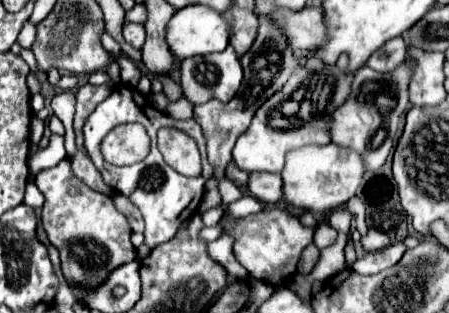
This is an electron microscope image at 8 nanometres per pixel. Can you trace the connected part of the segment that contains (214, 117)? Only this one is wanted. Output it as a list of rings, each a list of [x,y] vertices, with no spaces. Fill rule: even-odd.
[[[263,18],[261,24],[259,24],[259,34],[257,34],[253,46],[241,56],[241,66],[243,66],[245,76],[243,76],[243,84],[241,84],[237,96],[227,104],[219,102],[219,100],[209,100],[205,104],[197,104],[195,114],[193,114],[193,118],[203,128],[203,134],[207,138],[209,162],[211,162],[213,168],[217,168],[215,178],[219,180],[219,192],[221,192],[221,198],[223,198],[223,206],[227,206],[227,204],[231,204],[231,202],[235,202],[237,198],[243,196],[239,186],[231,184],[231,180],[227,180],[223,176],[223,168],[231,160],[231,150],[233,150],[233,144],[235,144],[237,136],[249,128],[249,122],[251,122],[253,114],[257,112],[257,108],[267,98],[271,98],[279,88],[283,88],[283,84],[289,80],[291,72],[299,66],[299,56],[287,44],[285,32],[273,20]]]

